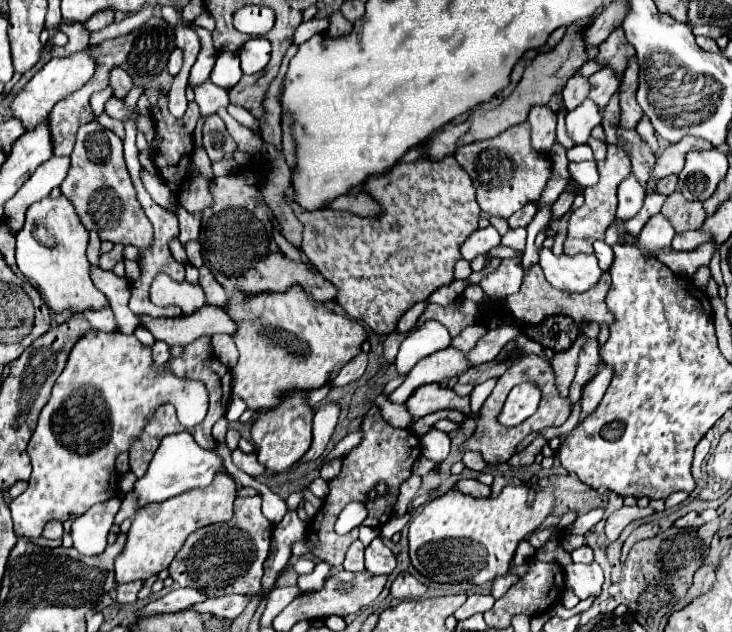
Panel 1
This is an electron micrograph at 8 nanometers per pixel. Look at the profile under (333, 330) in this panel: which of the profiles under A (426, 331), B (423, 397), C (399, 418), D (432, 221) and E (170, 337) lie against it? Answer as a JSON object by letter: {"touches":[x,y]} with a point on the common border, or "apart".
{"A":"apart","B":"apart","C":"apart","D":{"touches":[355,320]},"E":{"touches":[233,320]}}

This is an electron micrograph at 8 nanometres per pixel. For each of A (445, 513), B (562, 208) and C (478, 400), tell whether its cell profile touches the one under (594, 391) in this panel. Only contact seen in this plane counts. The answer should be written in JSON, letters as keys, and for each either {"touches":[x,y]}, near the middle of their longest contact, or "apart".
{"A":"apart","B":"apart","C":"apart"}

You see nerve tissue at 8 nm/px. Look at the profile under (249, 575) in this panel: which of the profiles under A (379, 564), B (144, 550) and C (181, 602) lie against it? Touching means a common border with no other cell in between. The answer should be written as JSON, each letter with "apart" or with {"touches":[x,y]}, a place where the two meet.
{"A":"apart","B":{"touches":[203,527]},"C":{"touches":[197,588]}}

